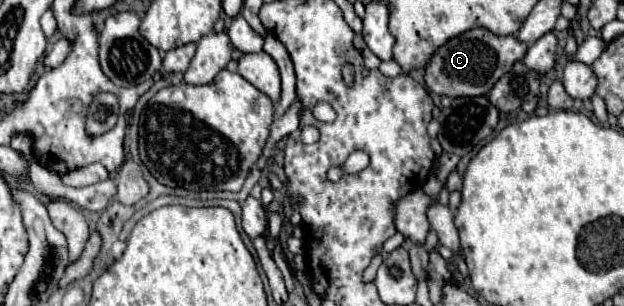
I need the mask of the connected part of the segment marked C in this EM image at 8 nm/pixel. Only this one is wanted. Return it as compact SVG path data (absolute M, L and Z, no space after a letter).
M472 28L450 38L430 56L424 66L424 80L426 86L438 96L484 96L514 66L514 62L524 58L524 54L526 46L522 46L516 36L496 36L484 28Z

